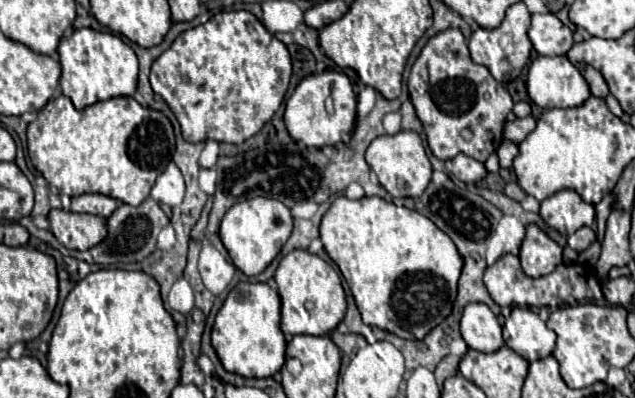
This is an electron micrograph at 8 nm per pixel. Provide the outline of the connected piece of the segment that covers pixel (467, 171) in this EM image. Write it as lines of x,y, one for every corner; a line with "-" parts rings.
459,153
453,161
451,161
451,173
461,179
463,183
477,183
483,181
487,177
487,169
481,161

